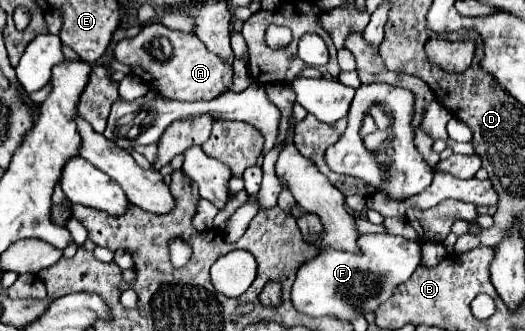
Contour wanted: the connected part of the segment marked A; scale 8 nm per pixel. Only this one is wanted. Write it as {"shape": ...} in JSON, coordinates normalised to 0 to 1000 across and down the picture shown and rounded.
{"shape":[[[280,69],[269,82],[265,106],[230,118],[219,136],[219,178],[269,233],[276,251],[291,257],[314,293],[337,305],[398,305],[429,281],[440,251],[444,215],[375,118],[349,94],[318,88],[307,69]]]}

